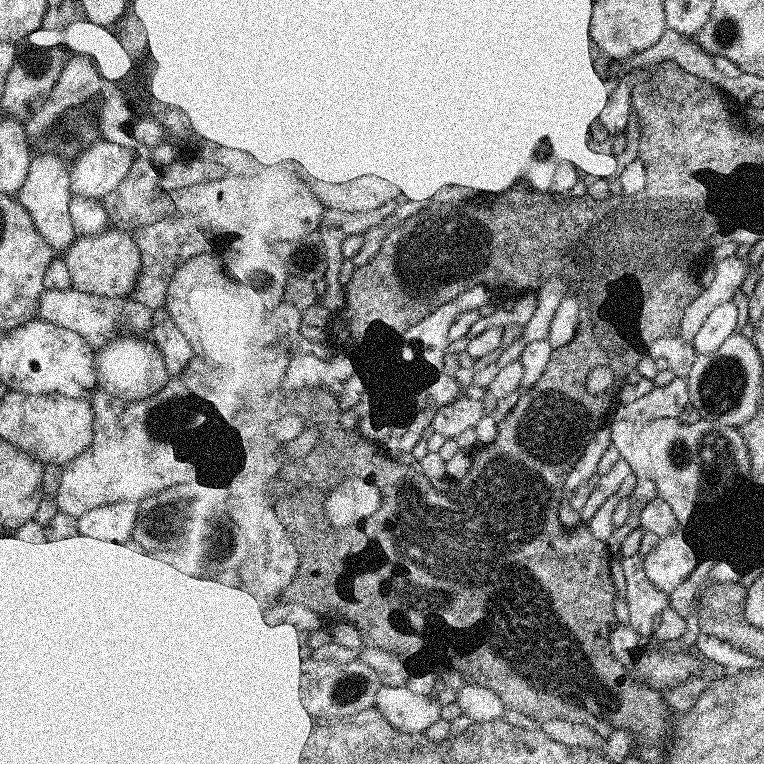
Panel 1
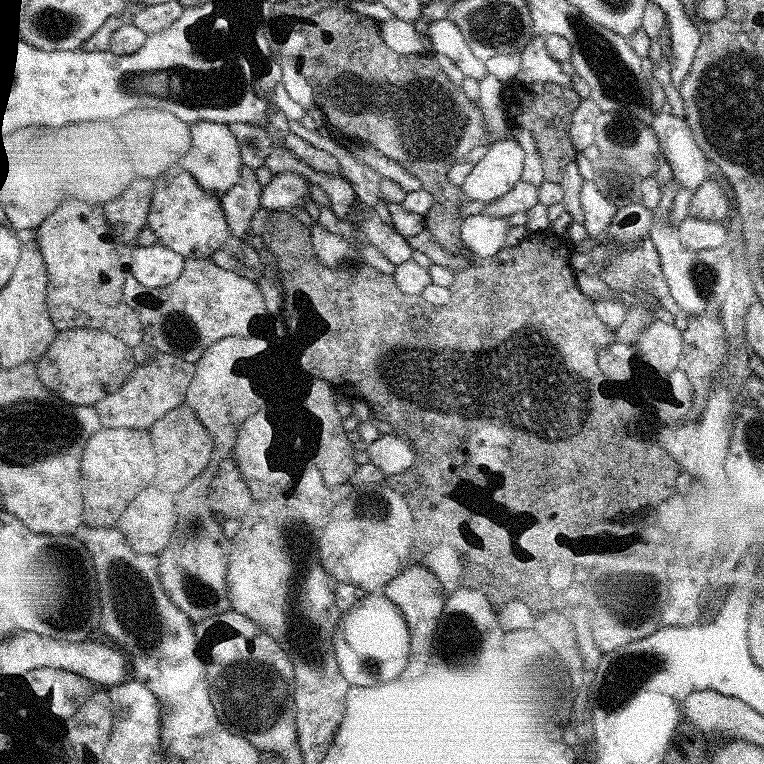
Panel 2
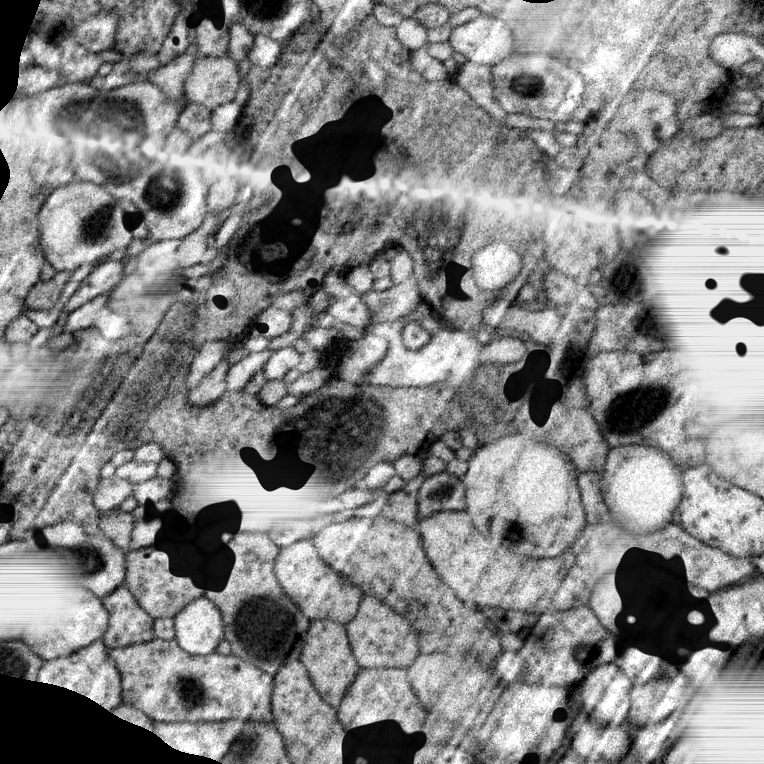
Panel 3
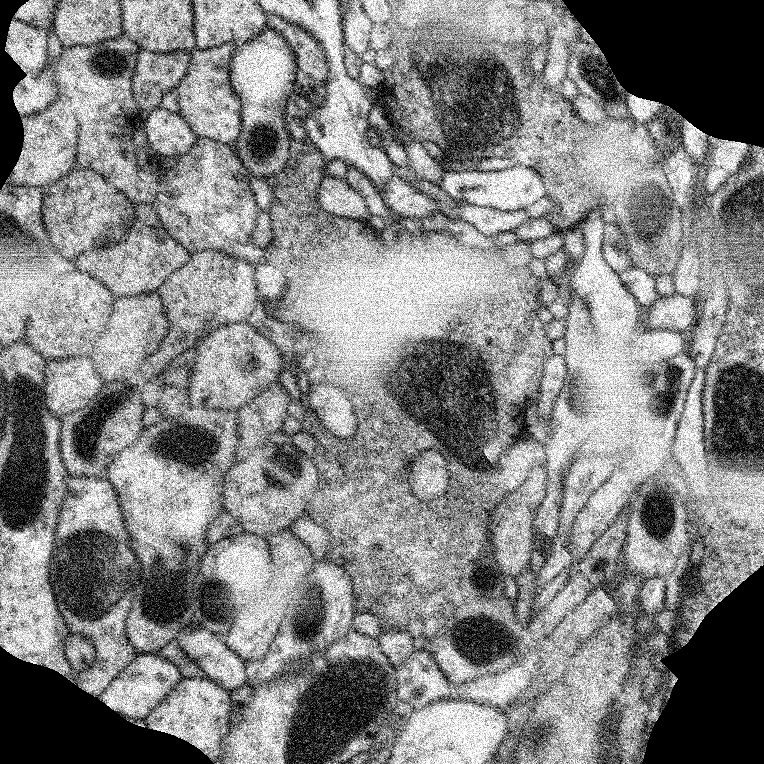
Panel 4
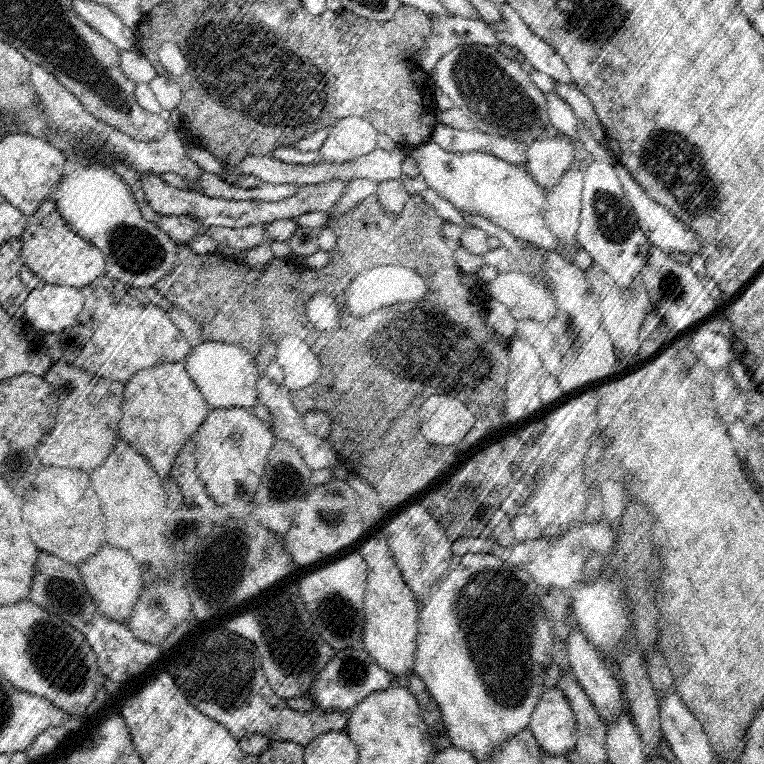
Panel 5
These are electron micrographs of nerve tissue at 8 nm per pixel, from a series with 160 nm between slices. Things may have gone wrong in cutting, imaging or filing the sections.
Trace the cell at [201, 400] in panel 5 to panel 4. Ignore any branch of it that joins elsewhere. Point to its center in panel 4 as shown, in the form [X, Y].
[214, 288]

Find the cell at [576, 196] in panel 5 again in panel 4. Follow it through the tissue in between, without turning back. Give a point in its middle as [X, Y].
[652, 345]

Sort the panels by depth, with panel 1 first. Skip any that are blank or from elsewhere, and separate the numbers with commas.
1, 3, 2, 4, 5

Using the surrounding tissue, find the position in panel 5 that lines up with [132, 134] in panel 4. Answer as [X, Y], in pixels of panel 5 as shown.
[20, 321]

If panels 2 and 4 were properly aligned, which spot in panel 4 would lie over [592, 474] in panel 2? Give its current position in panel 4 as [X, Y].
[498, 518]

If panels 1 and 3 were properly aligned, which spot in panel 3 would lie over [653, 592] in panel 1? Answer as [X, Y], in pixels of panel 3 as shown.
[206, 62]

